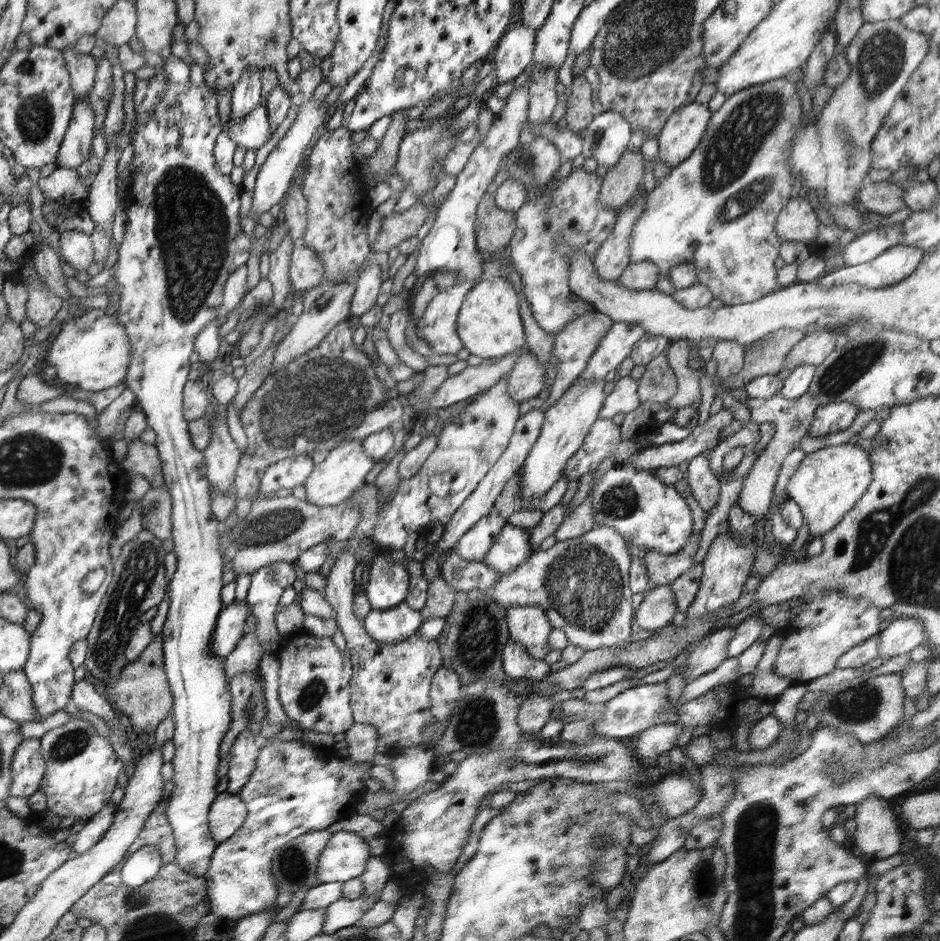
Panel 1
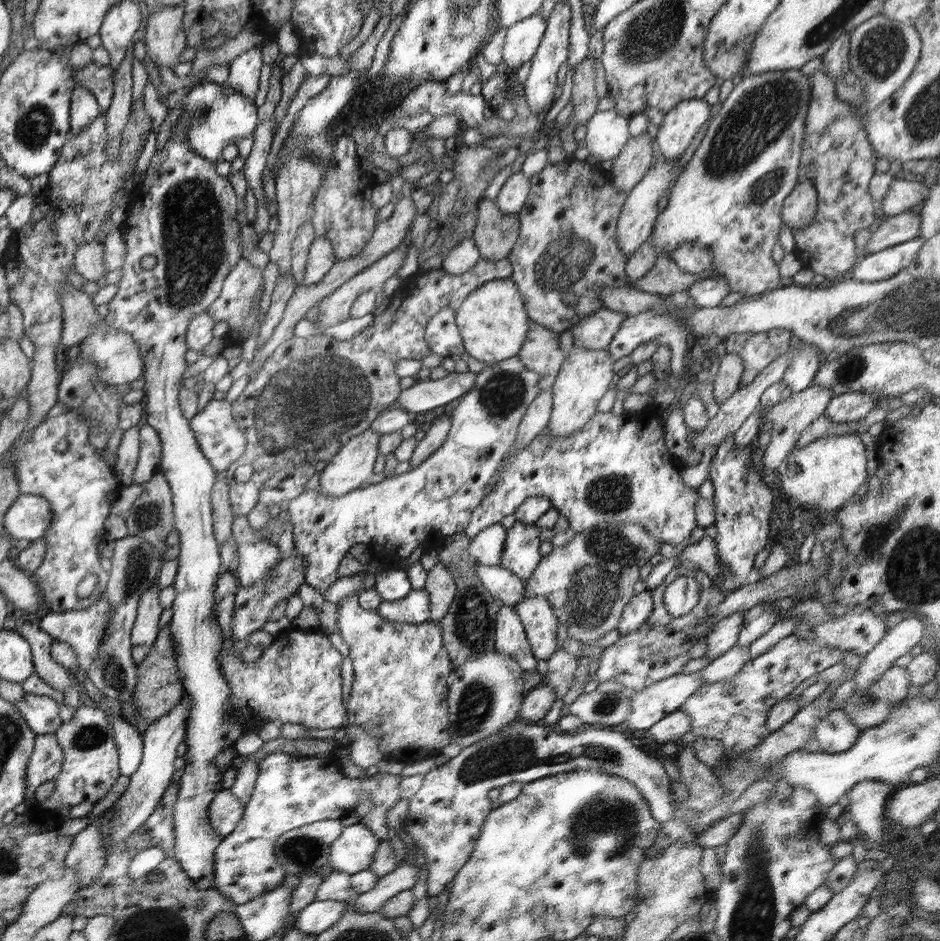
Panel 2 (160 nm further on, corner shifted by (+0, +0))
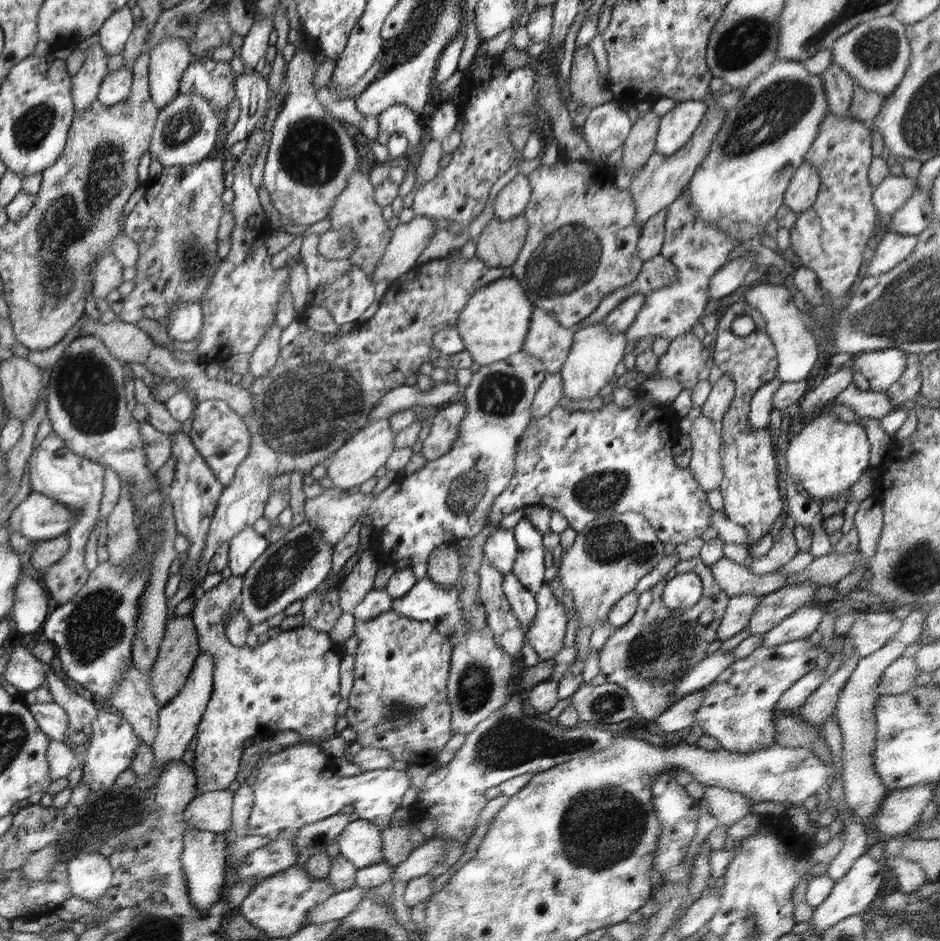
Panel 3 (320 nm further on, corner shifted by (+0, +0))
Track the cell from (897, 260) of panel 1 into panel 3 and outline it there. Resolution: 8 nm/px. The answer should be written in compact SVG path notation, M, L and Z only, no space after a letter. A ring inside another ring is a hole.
M886 225L886 232L875 249L875 255L863 268L864 276L875 276L890 272L900 262L907 259L918 244L914 235L898 234Z

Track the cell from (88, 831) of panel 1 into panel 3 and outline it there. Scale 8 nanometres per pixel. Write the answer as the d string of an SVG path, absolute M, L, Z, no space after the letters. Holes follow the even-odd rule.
M102 853L74 855L66 864L73 896L92 903L112 886L113 868Z

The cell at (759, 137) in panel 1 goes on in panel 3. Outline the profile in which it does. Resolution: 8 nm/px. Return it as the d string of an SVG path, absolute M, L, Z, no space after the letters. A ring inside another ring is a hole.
M776 59L766 72L747 84L745 89L738 104L732 110L726 110L726 118L711 144L708 156L694 171L688 184L691 205L699 217L719 226L723 233L741 243L764 231L768 221L782 206L790 179L805 161L806 152L810 150L829 110L821 75L809 73L801 61Z

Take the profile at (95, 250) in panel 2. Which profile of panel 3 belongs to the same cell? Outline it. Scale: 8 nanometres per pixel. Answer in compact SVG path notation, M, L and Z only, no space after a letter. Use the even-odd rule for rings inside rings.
M112 251L97 260L91 292L95 301L105 299L112 290L120 288L123 283L122 270L124 270L123 264L113 255Z

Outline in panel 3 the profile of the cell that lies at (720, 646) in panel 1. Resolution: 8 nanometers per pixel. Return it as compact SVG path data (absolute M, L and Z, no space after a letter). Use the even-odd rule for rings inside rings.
M744 593L740 596L729 597L720 626L717 640L724 642L748 626L756 607L760 604L761 596Z

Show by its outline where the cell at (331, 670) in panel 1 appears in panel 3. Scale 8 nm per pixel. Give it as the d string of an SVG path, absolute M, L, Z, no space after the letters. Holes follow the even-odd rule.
M232 575L228 580L222 580L212 590L198 595L190 614L198 631L199 649L202 653L210 653L211 659L214 659L213 691L195 734L197 746L193 768L197 777L197 791L200 793L227 790L236 781L245 749L244 742L248 738L261 736L272 739L279 730L293 730L309 742L320 742L338 735L334 726L341 700L340 660L332 651L336 644L327 632L302 625L281 631L264 643L258 642L254 647L234 646L224 637L225 627L221 622L223 614L238 603L242 586L243 576Z

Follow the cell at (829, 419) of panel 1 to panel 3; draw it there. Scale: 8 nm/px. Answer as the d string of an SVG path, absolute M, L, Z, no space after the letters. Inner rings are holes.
M849 385L832 401L853 408L856 414L868 418L884 418L893 411L891 398L883 392L860 390L856 385Z

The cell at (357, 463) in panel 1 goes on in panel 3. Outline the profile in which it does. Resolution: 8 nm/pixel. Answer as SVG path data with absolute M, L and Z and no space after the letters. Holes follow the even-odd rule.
M386 418L360 428L354 437L336 450L326 463L327 475L332 479L334 486L346 491L348 488L359 487L362 482L370 480L386 464L388 457L396 449L394 446L396 434L397 431L389 425L389 419Z

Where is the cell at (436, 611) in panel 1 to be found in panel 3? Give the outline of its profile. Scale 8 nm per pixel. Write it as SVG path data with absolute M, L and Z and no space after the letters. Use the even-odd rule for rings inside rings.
M444 543L430 553L427 562L427 578L444 590L450 590L459 584L462 571L463 564L457 547Z

